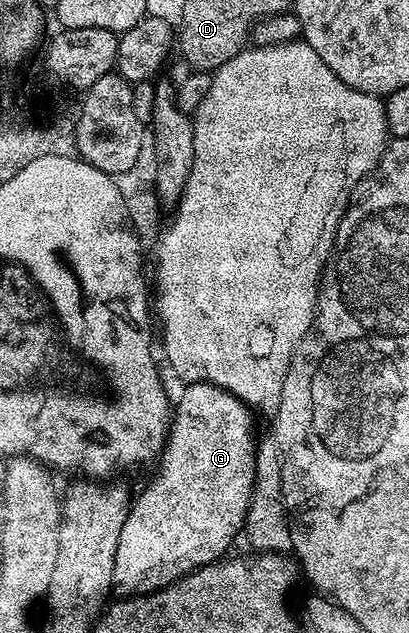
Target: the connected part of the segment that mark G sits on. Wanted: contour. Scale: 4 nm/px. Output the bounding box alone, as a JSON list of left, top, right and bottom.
[111,382,259,599]

